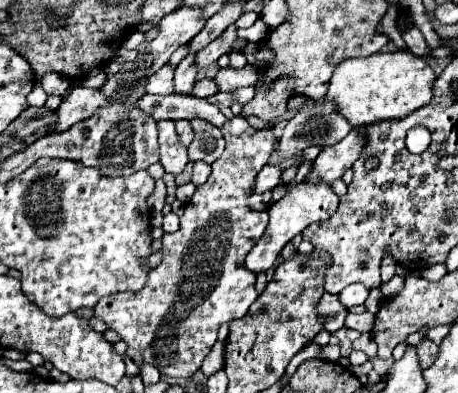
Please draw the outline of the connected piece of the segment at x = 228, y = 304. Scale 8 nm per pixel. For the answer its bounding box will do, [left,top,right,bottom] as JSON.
[94,117,276,377]

